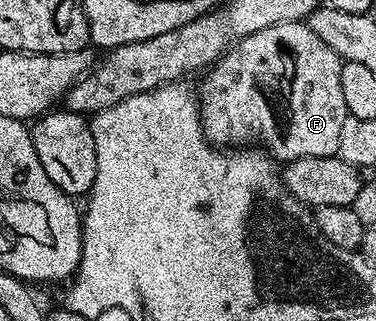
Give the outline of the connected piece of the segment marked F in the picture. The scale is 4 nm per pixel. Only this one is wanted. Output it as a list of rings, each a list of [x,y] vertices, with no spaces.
[[[302,21],[274,24],[244,37],[201,76],[202,88],[197,88],[196,94],[200,100],[202,129],[206,132],[207,139],[249,141],[275,161],[337,155],[340,129],[348,114],[344,105],[344,93],[340,90],[340,69],[343,62]]]

